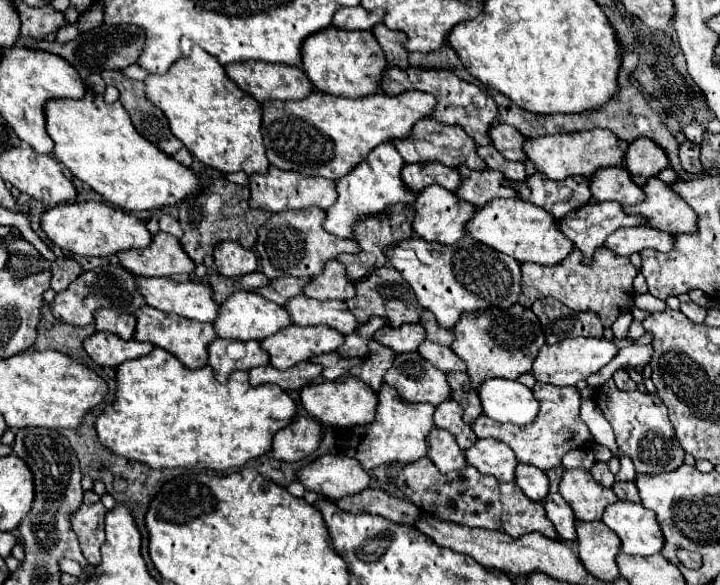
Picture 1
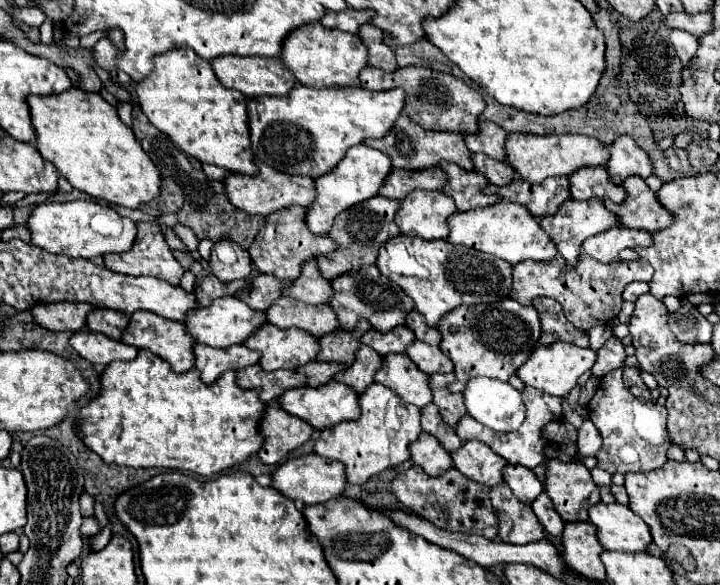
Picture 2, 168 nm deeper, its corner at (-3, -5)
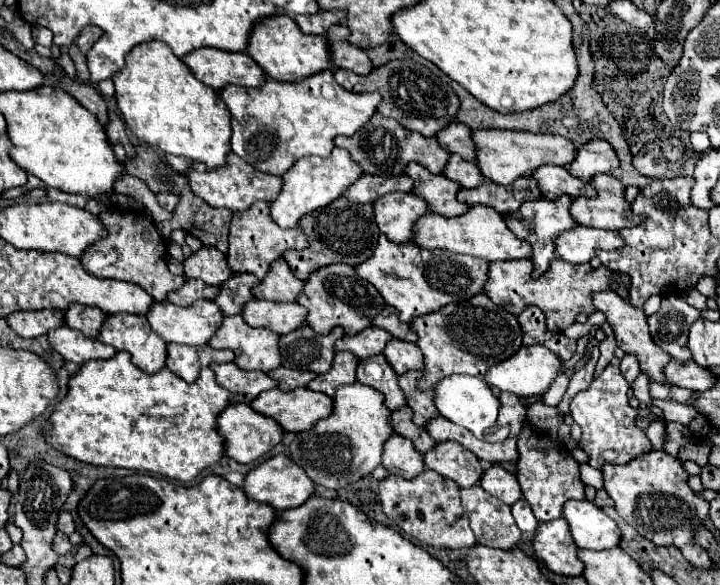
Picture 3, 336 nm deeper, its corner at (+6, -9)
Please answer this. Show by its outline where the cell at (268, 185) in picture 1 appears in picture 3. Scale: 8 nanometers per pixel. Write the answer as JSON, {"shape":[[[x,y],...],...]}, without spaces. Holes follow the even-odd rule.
{"shape":[[[234,153],[228,155],[228,165],[222,167],[222,169],[208,171],[206,165],[202,165],[200,161],[196,161],[192,165],[192,169],[188,171],[188,179],[190,179],[192,191],[198,197],[202,197],[210,207],[226,207],[232,213],[234,211],[246,211],[246,209],[250,209],[250,205],[254,201],[258,201],[258,199],[274,201],[280,195],[280,191],[282,191],[282,177],[260,173],[260,171],[256,171],[252,165],[248,165],[246,161],[242,161]]]}

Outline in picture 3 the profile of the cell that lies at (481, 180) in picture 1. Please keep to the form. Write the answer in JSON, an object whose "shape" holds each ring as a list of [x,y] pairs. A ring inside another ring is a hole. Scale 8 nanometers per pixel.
{"shape":[[[420,163],[410,165],[410,169],[406,169],[406,173],[414,179],[414,193],[418,197],[422,197],[434,213],[440,213],[444,217],[454,217],[454,215],[462,215],[470,209],[466,203],[460,203],[456,199],[456,193],[462,187],[458,183],[450,181],[448,177],[434,175]]]}

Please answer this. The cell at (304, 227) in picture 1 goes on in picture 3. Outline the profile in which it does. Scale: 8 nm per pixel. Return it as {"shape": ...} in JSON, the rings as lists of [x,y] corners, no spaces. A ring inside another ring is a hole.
{"shape":[[[256,201],[246,213],[234,213],[230,225],[230,249],[226,253],[228,265],[234,273],[252,273],[258,279],[264,279],[272,263],[282,259],[286,249],[306,249],[308,241],[302,229],[282,229],[274,225],[270,217],[270,203]]]}

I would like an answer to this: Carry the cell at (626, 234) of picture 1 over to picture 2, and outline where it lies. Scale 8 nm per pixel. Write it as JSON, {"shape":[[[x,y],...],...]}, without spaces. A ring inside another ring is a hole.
{"shape":[[[617,227],[617,229],[607,229],[595,237],[589,237],[583,241],[581,253],[601,261],[601,263],[611,263],[617,259],[617,255],[631,247],[649,247],[651,245],[651,233],[647,231],[635,231],[629,227]]]}

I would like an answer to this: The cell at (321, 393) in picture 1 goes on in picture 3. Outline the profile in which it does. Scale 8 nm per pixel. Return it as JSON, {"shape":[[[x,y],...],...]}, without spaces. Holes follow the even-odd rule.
{"shape":[[[306,387],[294,391],[270,389],[260,393],[250,407],[266,417],[276,419],[284,431],[308,431],[316,421],[328,417],[334,411],[334,401],[326,393],[310,391]]]}

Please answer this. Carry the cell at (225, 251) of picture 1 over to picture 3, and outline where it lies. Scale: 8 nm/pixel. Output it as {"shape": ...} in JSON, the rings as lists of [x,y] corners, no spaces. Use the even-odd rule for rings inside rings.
{"shape":[[[202,247],[194,255],[190,255],[184,261],[184,273],[186,277],[202,279],[206,285],[216,285],[216,287],[220,287],[224,281],[230,279],[230,275],[234,275],[226,263],[226,255],[210,247]]]}

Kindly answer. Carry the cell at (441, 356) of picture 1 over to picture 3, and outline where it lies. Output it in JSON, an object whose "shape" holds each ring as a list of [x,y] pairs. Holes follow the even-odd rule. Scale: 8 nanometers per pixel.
{"shape":[[[392,339],[390,345],[386,345],[384,355],[398,375],[402,375],[406,371],[412,371],[412,369],[416,369],[416,371],[424,369],[424,361],[422,361],[424,357],[422,357],[422,351],[418,349],[416,343],[406,343],[406,341]]]}

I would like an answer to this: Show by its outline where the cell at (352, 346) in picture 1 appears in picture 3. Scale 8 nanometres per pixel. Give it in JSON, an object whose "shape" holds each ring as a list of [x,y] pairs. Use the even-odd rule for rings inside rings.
{"shape":[[[304,325],[294,333],[282,335],[282,365],[288,369],[306,369],[314,373],[326,373],[334,365],[334,343],[344,337],[344,329],[336,327],[330,335],[320,335],[312,327]]]}

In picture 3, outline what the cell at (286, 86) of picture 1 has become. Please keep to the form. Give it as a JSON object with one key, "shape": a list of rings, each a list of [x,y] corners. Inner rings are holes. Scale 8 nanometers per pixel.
{"shape":[[[198,49],[198,53],[190,53],[190,57],[184,57],[184,63],[190,67],[190,71],[196,75],[196,79],[200,79],[202,83],[210,85],[216,91],[222,91],[228,85],[260,87],[266,83],[266,73],[246,53],[218,53],[218,49]]]}

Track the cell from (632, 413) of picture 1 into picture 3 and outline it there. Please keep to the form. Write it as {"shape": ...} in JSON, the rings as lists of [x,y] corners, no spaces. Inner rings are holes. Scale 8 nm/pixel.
{"shape":[[[608,365],[604,373],[594,379],[586,391],[580,391],[570,403],[570,415],[582,427],[580,447],[588,455],[588,465],[596,469],[602,469],[604,463],[628,463],[652,451],[652,443],[646,437],[646,431],[636,425],[636,419],[648,417],[652,423],[656,421],[656,415],[648,407],[632,407],[626,395],[628,389],[630,387],[622,379],[620,369]]]}

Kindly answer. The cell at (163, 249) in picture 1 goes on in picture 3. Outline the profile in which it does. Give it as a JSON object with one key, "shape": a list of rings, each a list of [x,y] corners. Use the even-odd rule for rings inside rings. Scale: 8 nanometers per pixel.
{"shape":[[[106,211],[100,213],[100,221],[108,231],[108,237],[100,239],[96,245],[88,247],[86,253],[80,257],[84,269],[94,277],[104,279],[120,279],[130,281],[146,289],[156,301],[166,301],[170,291],[176,291],[184,277],[176,277],[166,267],[166,243],[154,223],[146,221],[138,213],[128,211]]]}

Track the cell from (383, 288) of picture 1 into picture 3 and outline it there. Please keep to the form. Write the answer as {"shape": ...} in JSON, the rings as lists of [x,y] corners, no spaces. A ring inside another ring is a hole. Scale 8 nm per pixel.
{"shape":[[[326,265],[314,271],[304,283],[304,291],[302,297],[298,297],[298,303],[308,309],[308,325],[322,335],[330,333],[336,325],[342,325],[346,329],[346,335],[356,335],[362,329],[370,327],[372,319],[386,307],[380,291],[372,283],[358,277],[350,265]]]}

